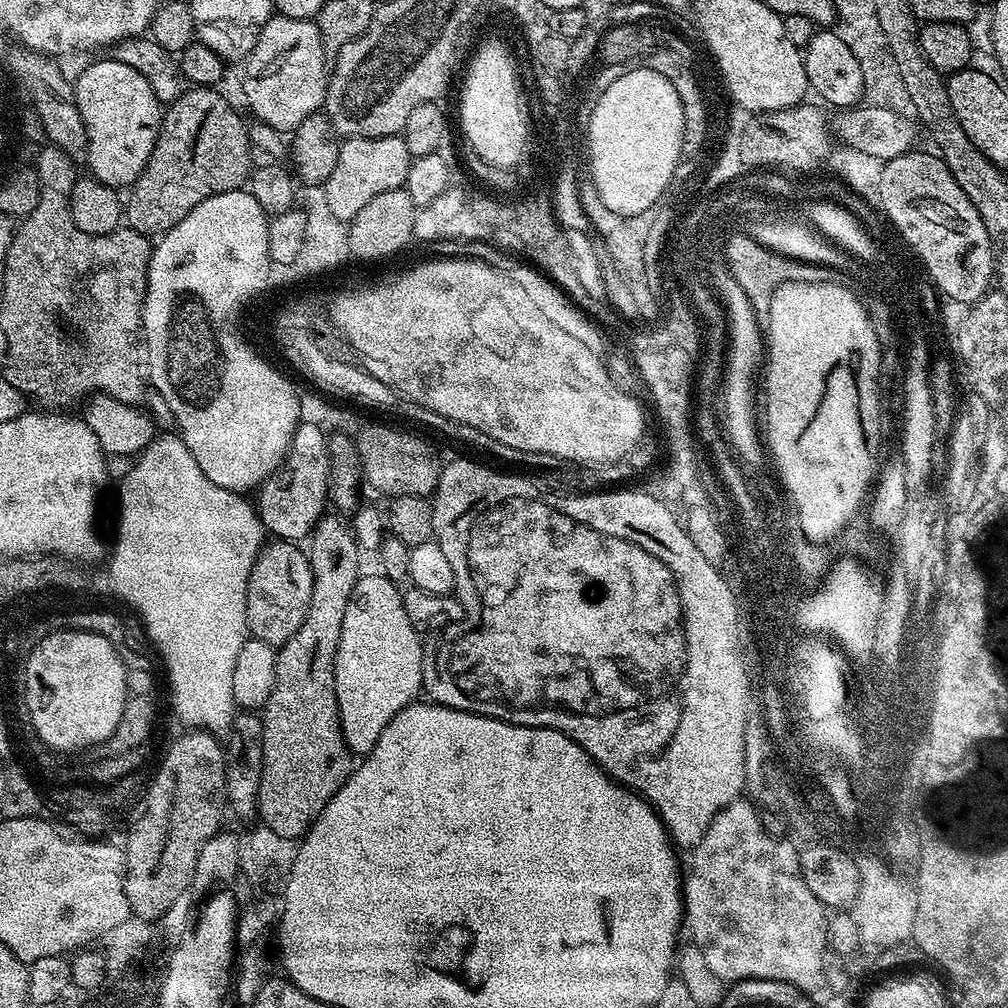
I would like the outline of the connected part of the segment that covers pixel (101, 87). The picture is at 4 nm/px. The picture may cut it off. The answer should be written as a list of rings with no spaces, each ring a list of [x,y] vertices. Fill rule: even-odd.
[[[105,58],[81,70],[74,95],[88,135],[87,171],[106,186],[127,189],[142,174],[160,133],[162,105],[150,82],[138,70]]]

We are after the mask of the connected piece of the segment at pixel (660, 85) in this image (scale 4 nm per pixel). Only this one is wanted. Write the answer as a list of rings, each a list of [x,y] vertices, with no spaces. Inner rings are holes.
[[[630,68],[621,71],[614,82],[610,86],[601,91],[597,100],[600,105],[598,109],[597,129],[592,133],[592,151],[594,154],[597,185],[600,192],[604,192],[604,200],[608,200],[608,204],[612,204],[612,208],[616,208],[616,212],[640,212],[640,208],[648,208],[648,204],[656,201],[656,192],[660,192],[660,188],[664,188],[664,180],[670,179],[672,173],[672,160],[676,160],[678,149],[680,149],[680,106],[682,102],[678,98],[678,90],[675,89],[673,81],[669,79],[663,71],[655,72],[649,68]]]

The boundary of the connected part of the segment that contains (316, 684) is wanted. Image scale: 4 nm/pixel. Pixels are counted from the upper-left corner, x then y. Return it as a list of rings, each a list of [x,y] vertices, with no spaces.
[[[325,514],[320,517],[319,522],[312,527],[312,532],[306,538],[306,553],[310,570],[313,572],[313,593],[310,595],[309,609],[306,610],[305,620],[288,641],[279,646],[276,654],[276,681],[274,690],[270,694],[267,704],[262,709],[262,719],[264,721],[264,757],[262,758],[262,774],[260,775],[260,798],[258,801],[259,819],[264,819],[264,824],[276,836],[281,836],[284,840],[295,841],[303,837],[304,833],[314,824],[313,816],[316,812],[326,810],[326,806],[338,794],[338,790],[350,778],[354,767],[354,757],[351,750],[346,746],[346,738],[342,738],[342,726],[340,725],[340,715],[338,714],[338,702],[336,701],[336,683],[334,682],[334,670],[336,669],[336,651],[340,641],[340,631],[342,630],[342,618],[346,618],[346,606],[350,603],[350,594],[354,594],[354,586],[360,581],[362,569],[360,569],[360,557],[362,551],[353,536],[353,530],[347,523],[340,521],[341,517],[336,514]]]

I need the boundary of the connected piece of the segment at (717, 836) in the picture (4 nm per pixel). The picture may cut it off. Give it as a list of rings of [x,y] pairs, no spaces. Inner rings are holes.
[[[747,798],[736,800],[732,804],[727,804],[716,817],[710,822],[704,837],[696,843],[696,847],[691,849],[690,856],[692,861],[686,864],[686,875],[682,880],[682,895],[684,897],[684,916],[686,917],[686,932],[689,932],[691,943],[697,944],[706,958],[707,965],[710,966],[711,973],[716,975],[723,982],[735,982],[746,979],[768,979],[774,980],[774,974],[778,979],[778,974],[784,970],[782,960],[778,960],[778,968],[774,972],[774,948],[770,944],[764,944],[764,932],[774,932],[768,930],[770,926],[776,926],[776,918],[798,918],[808,916],[806,912],[812,912],[810,904],[813,896],[808,893],[806,882],[800,873],[800,857],[798,855],[797,845],[787,844],[784,840],[775,840],[770,833],[764,829],[764,824],[760,821],[760,816],[756,813],[756,808]]]

